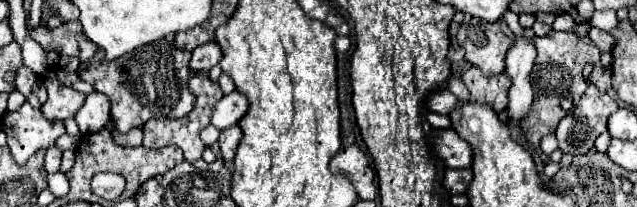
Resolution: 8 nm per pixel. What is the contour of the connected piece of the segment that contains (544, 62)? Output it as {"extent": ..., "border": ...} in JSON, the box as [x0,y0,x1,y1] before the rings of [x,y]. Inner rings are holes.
{"extent":[520,32,612,146],"border":[[[550,32],[548,36],[542,36],[542,38],[534,36],[532,42],[534,42],[534,46],[538,50],[538,56],[536,56],[536,62],[534,62],[534,68],[532,68],[534,106],[532,106],[532,112],[522,120],[520,126],[522,126],[524,134],[526,134],[526,138],[534,146],[538,146],[540,140],[544,136],[554,134],[558,122],[572,112],[572,108],[578,104],[580,96],[586,90],[586,82],[594,82],[602,92],[610,92],[612,90],[612,72],[602,66],[602,62],[600,62],[602,52],[588,36],[580,38],[574,32]],[[588,62],[594,64],[594,72],[588,78],[584,78],[582,68]],[[562,98],[572,98],[572,108],[570,110],[564,110],[560,106]]]}

